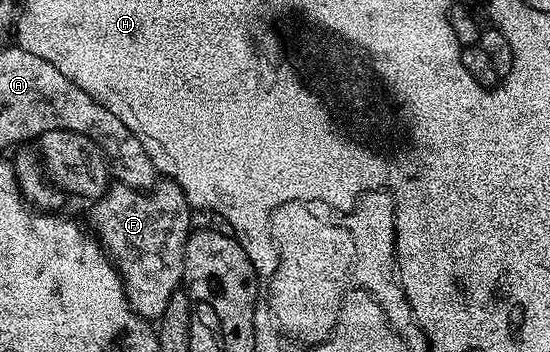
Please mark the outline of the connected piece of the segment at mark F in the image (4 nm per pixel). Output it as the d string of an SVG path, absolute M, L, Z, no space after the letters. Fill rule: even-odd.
M167 179L157 180L155 186L147 191L112 183L101 197L95 198L89 205L92 206L88 209L87 228L91 230L116 270L120 272L120 277L124 280L126 299L132 304L133 311L145 319L158 319L162 311L166 311L170 295L178 292L182 285L184 245L193 228L192 216L194 216L186 195L173 181Z

